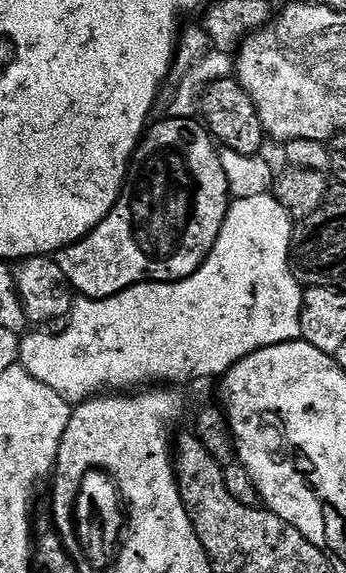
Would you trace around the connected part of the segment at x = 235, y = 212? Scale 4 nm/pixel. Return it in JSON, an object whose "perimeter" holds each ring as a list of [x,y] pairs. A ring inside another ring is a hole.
{"perimeter":[[[271,193],[261,196],[249,196],[248,198],[234,199],[228,205],[227,215],[223,221],[223,230],[217,236],[210,254],[206,260],[188,278],[182,278],[180,282],[142,282],[136,286],[125,288],[119,294],[114,294],[108,298],[96,298],[94,300],[76,297],[71,303],[71,312],[62,327],[63,338],[60,339],[41,339],[31,338],[24,335],[19,338],[18,365],[27,370],[29,376],[33,376],[57,392],[69,404],[78,404],[94,398],[100,393],[102,386],[112,386],[112,391],[123,392],[128,388],[139,388],[144,384],[179,384],[175,382],[191,382],[194,378],[215,378],[227,373],[233,364],[237,364],[245,356],[257,352],[261,348],[276,346],[282,342],[294,342],[300,337],[299,333],[299,312],[303,303],[303,290],[295,277],[291,274],[291,269],[287,263],[287,253],[291,247],[291,232],[293,220],[277,204],[277,200]]]}

